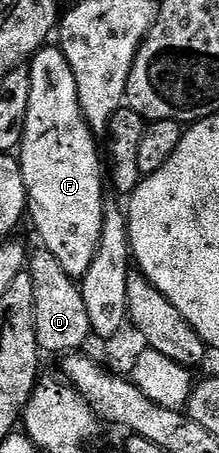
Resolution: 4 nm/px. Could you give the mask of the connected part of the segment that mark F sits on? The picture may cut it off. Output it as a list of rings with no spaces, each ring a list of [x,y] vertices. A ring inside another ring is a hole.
[[[44,45],[31,56],[29,60],[29,70],[31,72],[31,80],[29,81],[29,113],[25,117],[25,133],[23,134],[23,144],[19,147],[17,158],[21,165],[21,173],[25,177],[25,185],[27,186],[27,215],[29,223],[35,226],[35,231],[39,234],[42,250],[53,253],[53,257],[57,257],[61,269],[65,269],[65,273],[69,273],[69,277],[75,280],[82,280],[85,273],[89,273],[89,265],[93,265],[93,257],[97,257],[97,245],[101,241],[101,233],[103,232],[103,209],[105,200],[103,200],[103,183],[105,187],[105,163],[101,158],[101,147],[95,144],[96,134],[85,121],[85,117],[79,111],[79,98],[77,97],[77,81],[73,77],[73,69],[69,69],[69,61],[65,61],[65,53],[60,51],[58,46]]]

